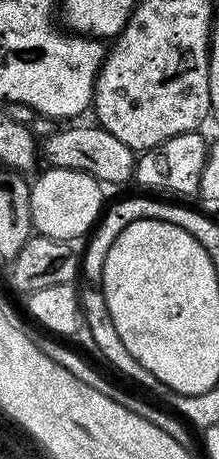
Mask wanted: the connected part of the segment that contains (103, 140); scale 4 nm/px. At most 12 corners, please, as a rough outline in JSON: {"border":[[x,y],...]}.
{"border":[[95,123],[43,137],[54,168],[104,186],[136,174],[137,153]]}

